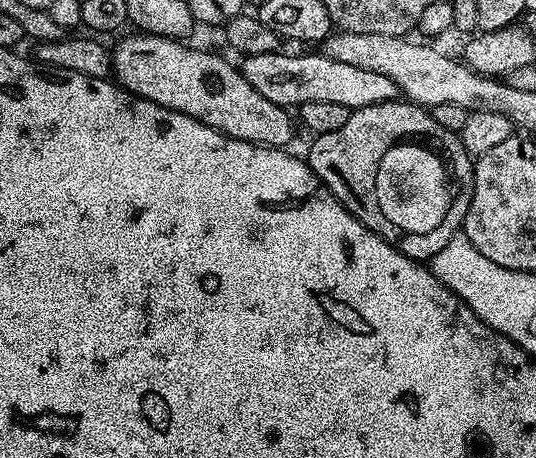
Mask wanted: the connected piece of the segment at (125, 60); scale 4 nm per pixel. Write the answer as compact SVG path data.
M132 33L128 41L122 42L112 51L112 63L116 68L119 82L133 95L149 99L171 111L194 117L215 131L234 137L238 141L253 143L259 147L287 148L292 139L292 119L285 108L279 107L274 101L266 101L258 89L254 89L244 77L239 66L231 67L226 60L218 55L194 51L183 42L174 39L163 39L157 35Z

